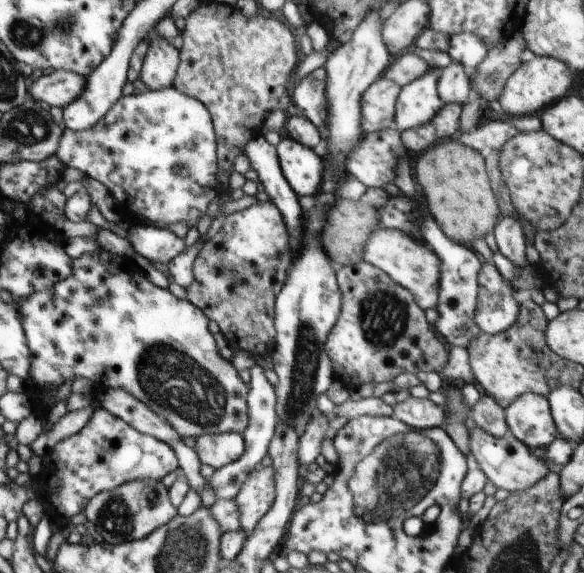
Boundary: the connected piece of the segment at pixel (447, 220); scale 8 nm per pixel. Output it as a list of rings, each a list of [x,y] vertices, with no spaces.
[[[455,138],[436,143],[424,153],[422,158],[416,160],[414,178],[427,200],[429,213],[451,241],[470,247],[473,240],[490,234],[501,216],[499,202],[485,167],[485,158]]]

